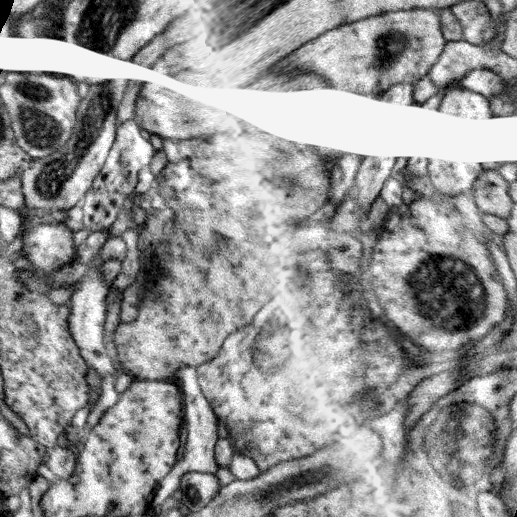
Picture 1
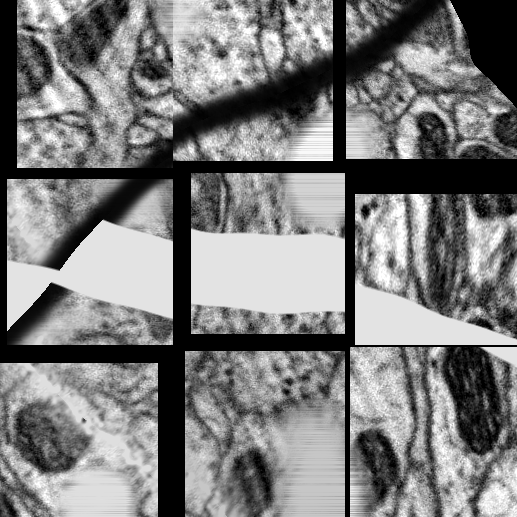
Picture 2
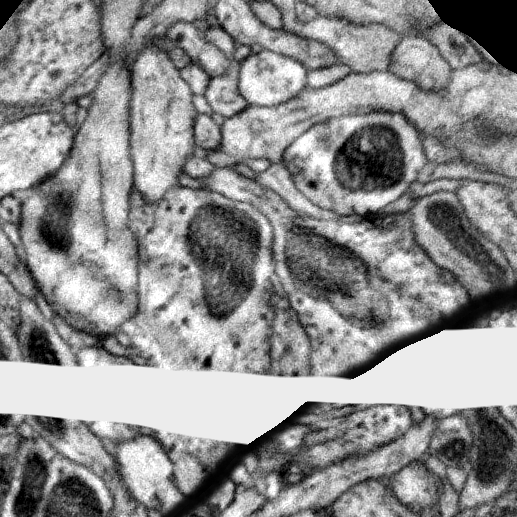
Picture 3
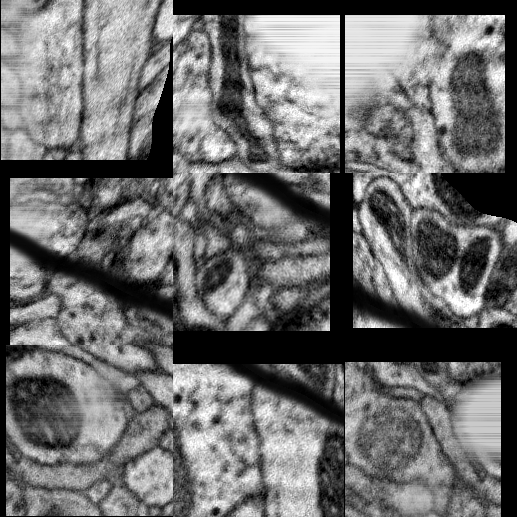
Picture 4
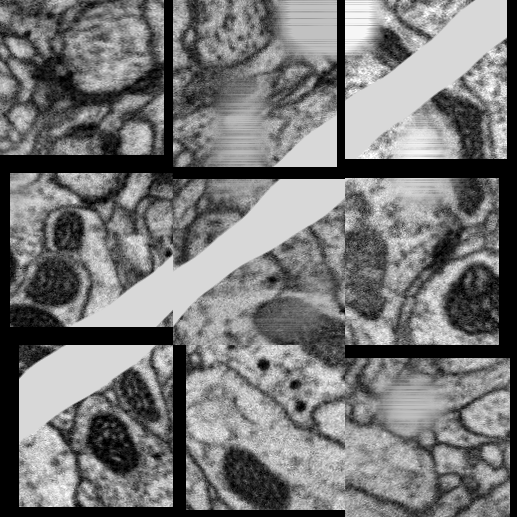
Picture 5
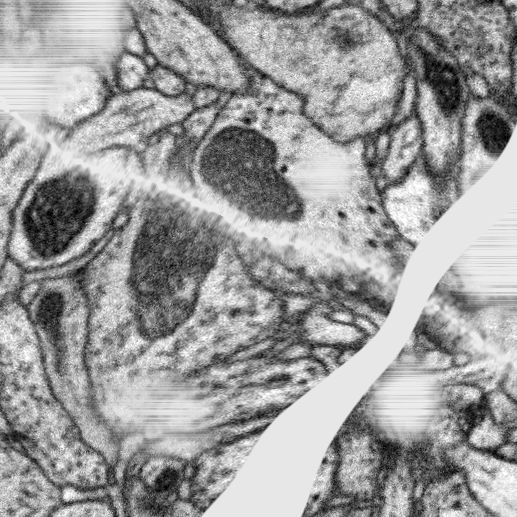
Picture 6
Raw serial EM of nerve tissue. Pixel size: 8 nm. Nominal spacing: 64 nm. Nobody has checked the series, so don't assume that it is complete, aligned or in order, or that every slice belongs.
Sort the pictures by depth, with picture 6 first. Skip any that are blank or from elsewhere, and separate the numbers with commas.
6, 3, 5, 4, 1, 2

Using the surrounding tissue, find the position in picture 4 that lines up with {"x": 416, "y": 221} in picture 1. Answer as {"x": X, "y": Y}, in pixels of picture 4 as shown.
{"x": 110, "y": 416}

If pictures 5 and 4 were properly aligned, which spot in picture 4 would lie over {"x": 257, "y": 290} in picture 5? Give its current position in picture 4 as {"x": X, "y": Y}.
{"x": 457, "y": 32}

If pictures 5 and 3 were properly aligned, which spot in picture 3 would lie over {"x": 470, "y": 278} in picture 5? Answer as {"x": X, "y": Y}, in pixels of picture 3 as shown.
{"x": 384, "y": 179}

